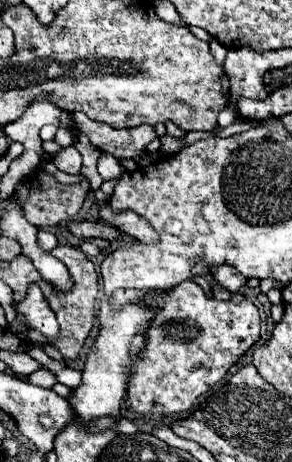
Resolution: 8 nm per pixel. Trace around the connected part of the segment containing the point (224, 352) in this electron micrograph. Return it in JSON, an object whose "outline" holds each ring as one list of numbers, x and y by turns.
{"outline":[[195,281,179,283,167,291,133,291,133,289,117,289,109,297,111,307,123,309,131,303,145,303,145,307,151,307,155,317,149,323,149,329,145,333,145,349,141,351,139,359,131,367,129,377,129,403,133,411,137,413,159,413,159,415,181,415,191,409,195,399,205,393,211,385,221,381,229,367,237,363,243,353,257,343,259,339,259,311,249,301,243,299,241,303,233,301,217,301,213,297,207,297,205,291]]}

